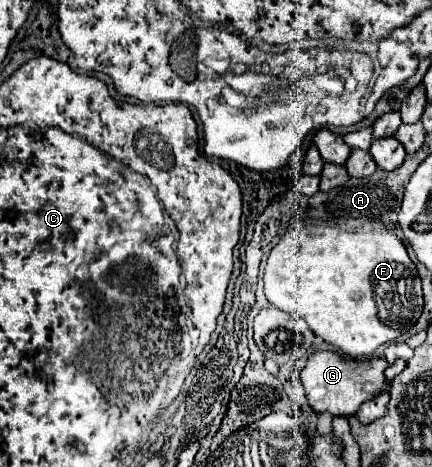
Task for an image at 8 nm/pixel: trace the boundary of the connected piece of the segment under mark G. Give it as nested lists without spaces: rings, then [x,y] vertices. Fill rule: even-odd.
[[[317,351],[313,353],[305,367],[301,369],[301,385],[305,389],[307,401],[315,413],[331,413],[331,415],[355,415],[363,401],[373,399],[383,389],[387,389],[385,369],[389,367],[387,359],[371,357],[371,359],[351,359],[339,355],[335,351]]]

